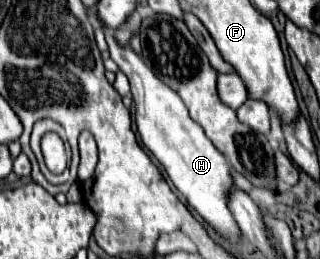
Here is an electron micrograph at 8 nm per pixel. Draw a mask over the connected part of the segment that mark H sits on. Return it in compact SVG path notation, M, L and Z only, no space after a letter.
M109 33L107 43L111 59L119 65L119 69L127 75L131 83L131 93L135 99L135 125L143 145L163 165L171 183L187 199L187 203L203 217L203 221L211 225L217 231L217 235L221 235L229 243L239 243L243 235L237 229L237 221L233 221L233 215L227 207L227 193L235 189L229 161L213 147L213 143L205 137L203 129L189 117L185 105L181 103L181 97L177 97L173 89L169 89L161 79L157 79L131 47L117 45L113 35Z

